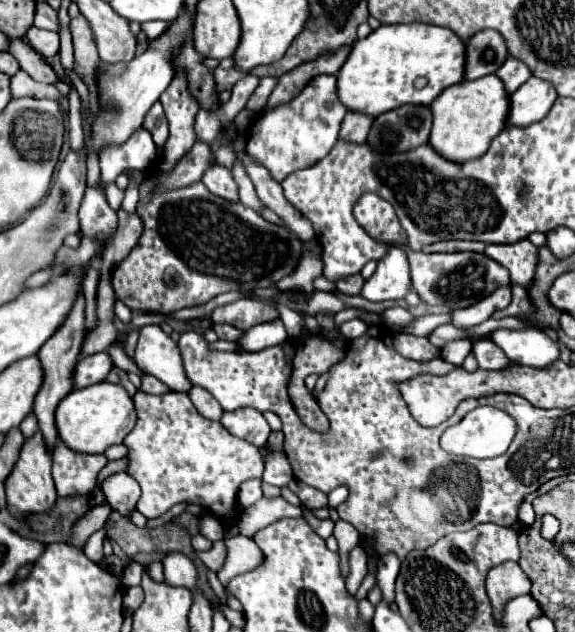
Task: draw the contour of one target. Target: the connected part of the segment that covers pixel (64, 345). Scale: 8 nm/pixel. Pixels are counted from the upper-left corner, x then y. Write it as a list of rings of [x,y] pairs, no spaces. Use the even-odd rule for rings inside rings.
[[[80,289],[80,293],[78,293],[66,321],[62,323],[62,327],[58,327],[54,337],[50,337],[50,341],[46,341],[46,345],[42,345],[42,349],[38,351],[38,359],[40,359],[40,365],[42,365],[42,371],[44,371],[44,381],[42,381],[42,387],[35,397],[33,411],[38,417],[38,425],[44,433],[46,445],[50,449],[52,449],[52,445],[56,441],[56,435],[58,435],[56,425],[54,425],[54,409],[73,390],[72,371],[74,371],[74,365],[80,357],[80,347],[82,347],[82,341],[84,341],[84,319],[86,319],[84,307],[86,307],[86,299],[84,299],[84,291]]]

